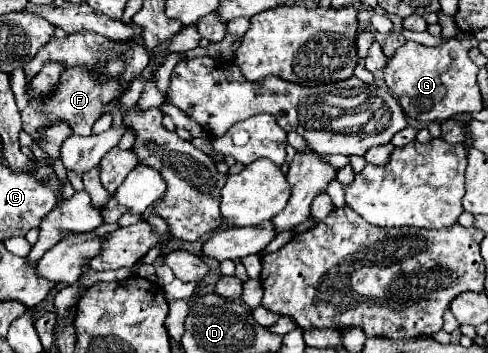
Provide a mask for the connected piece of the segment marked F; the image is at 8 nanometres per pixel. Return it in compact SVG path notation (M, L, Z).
M116 49L108 51L108 61L104 63L98 63L92 67L66 69L62 75L62 83L58 83L58 95L50 99L50 107L42 107L42 103L28 103L28 107L22 111L24 131L34 137L34 131L38 131L42 123L46 123L44 119L66 119L74 127L76 135L90 135L94 121L102 115L102 105L110 103L110 99L116 99L116 95L120 95L118 81L124 69L126 69L126 63Z

